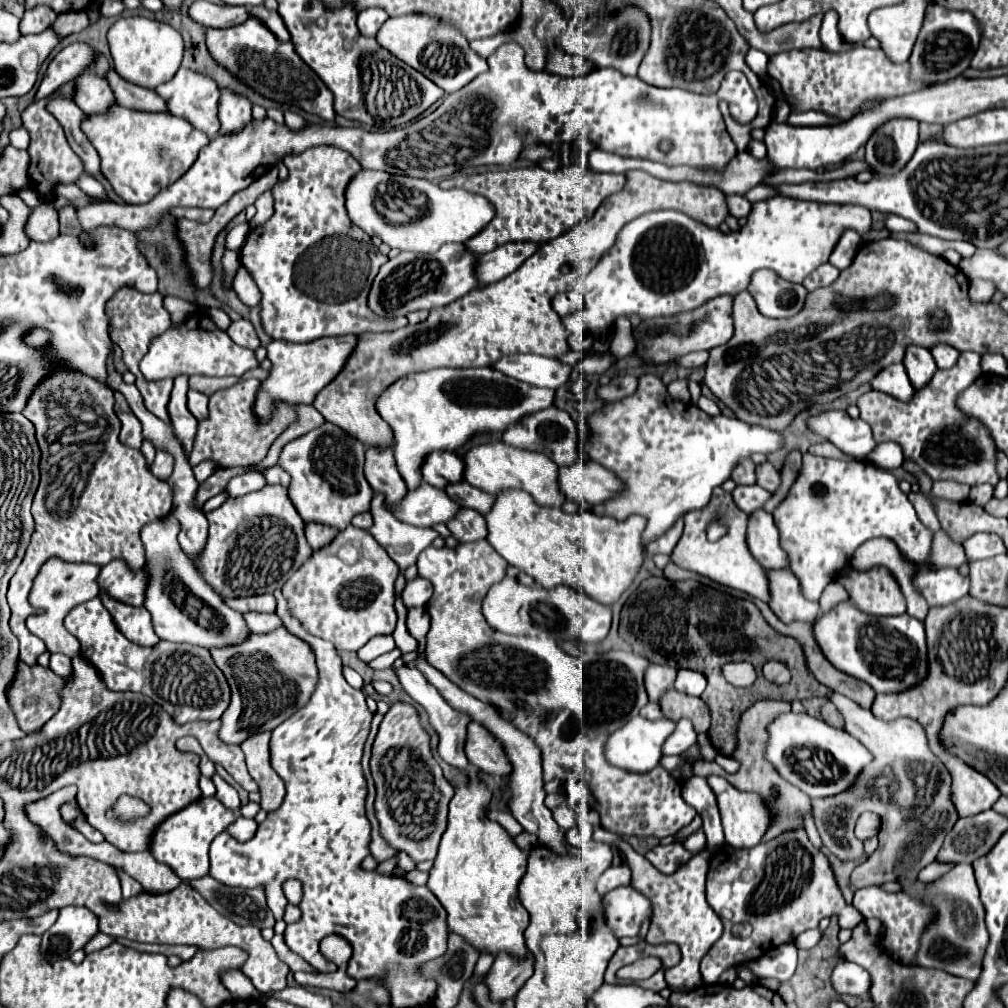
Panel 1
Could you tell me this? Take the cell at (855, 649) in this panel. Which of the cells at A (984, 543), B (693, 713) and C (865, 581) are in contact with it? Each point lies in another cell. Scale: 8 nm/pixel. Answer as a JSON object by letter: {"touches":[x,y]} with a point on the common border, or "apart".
{"A":"apart","B":"apart","C":{"touches":[873,614]}}

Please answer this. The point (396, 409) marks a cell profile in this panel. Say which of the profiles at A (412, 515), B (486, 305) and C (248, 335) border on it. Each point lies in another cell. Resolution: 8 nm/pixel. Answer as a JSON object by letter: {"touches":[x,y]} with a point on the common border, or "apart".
{"A":{"touches":[417,488]},"B":{"touches":[407,376]},"C":"apart"}

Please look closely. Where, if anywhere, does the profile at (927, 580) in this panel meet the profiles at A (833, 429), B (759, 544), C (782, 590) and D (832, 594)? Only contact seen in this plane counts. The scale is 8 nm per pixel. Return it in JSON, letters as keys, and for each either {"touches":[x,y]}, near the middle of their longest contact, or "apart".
{"A":{"touches":[856,458]},"B":{"touches":[780,540]},"C":{"touches":[800,586]},"D":{"touches":[825,588]}}

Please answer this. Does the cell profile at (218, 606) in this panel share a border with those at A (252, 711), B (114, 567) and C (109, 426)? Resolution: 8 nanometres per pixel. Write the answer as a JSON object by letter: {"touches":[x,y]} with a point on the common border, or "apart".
{"A":{"touches":[232,645]},"B":{"touches":[149,584]},"C":{"touches":[142,539]}}

